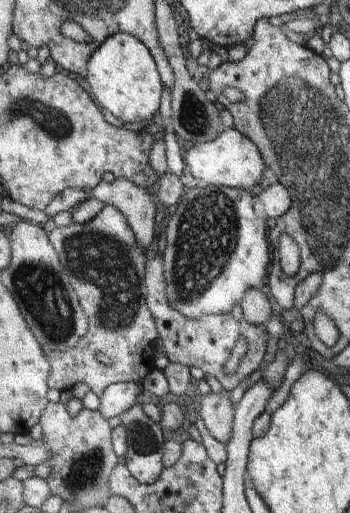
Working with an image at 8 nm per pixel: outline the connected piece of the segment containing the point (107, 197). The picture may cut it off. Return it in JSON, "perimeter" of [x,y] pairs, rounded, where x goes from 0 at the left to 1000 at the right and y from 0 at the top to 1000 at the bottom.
{"perimeter":[[[334,349],[317,357],[289,353],[249,384],[277,388],[294,400],[329,404],[363,431],[391,474],[411,487],[443,462],[446,407],[434,380],[409,365],[380,361],[366,349]]]}

